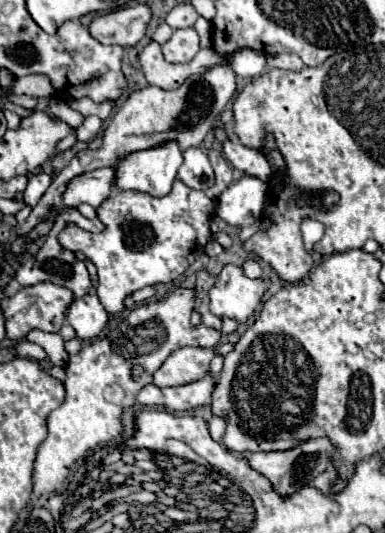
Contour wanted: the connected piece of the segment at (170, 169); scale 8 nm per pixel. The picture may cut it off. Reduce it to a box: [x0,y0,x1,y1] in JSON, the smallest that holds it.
[116,142,182,198]

